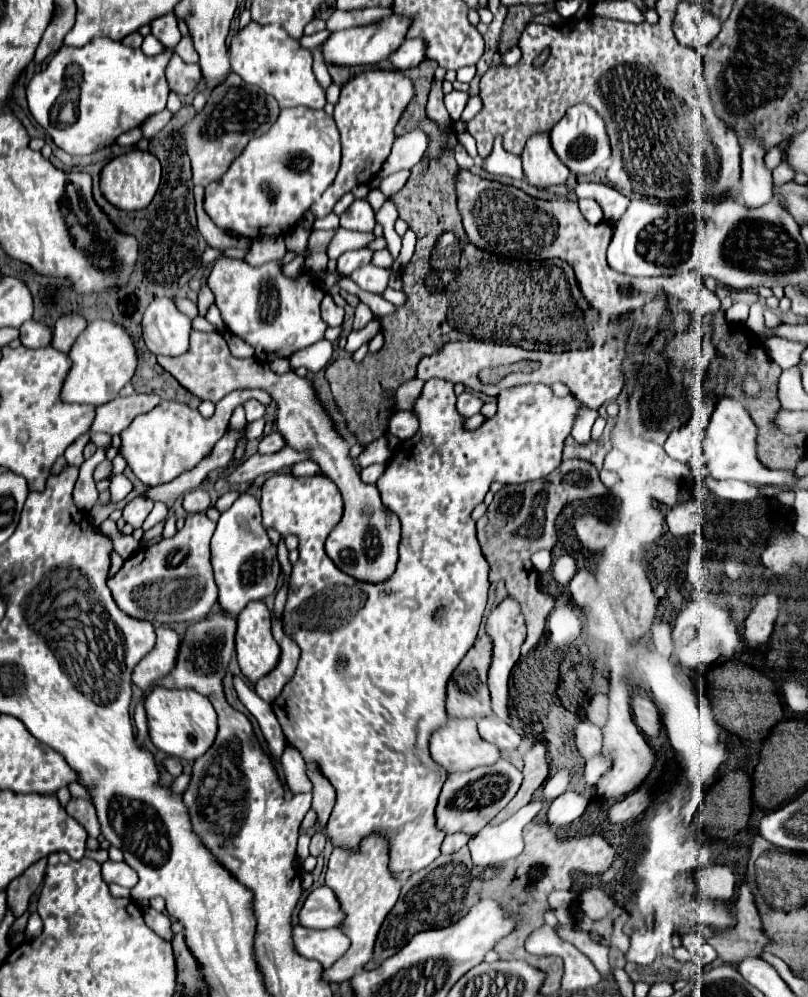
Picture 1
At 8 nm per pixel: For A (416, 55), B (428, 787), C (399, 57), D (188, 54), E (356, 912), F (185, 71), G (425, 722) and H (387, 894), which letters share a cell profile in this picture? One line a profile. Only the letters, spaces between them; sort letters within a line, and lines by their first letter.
A C
B G
D
E H
F

